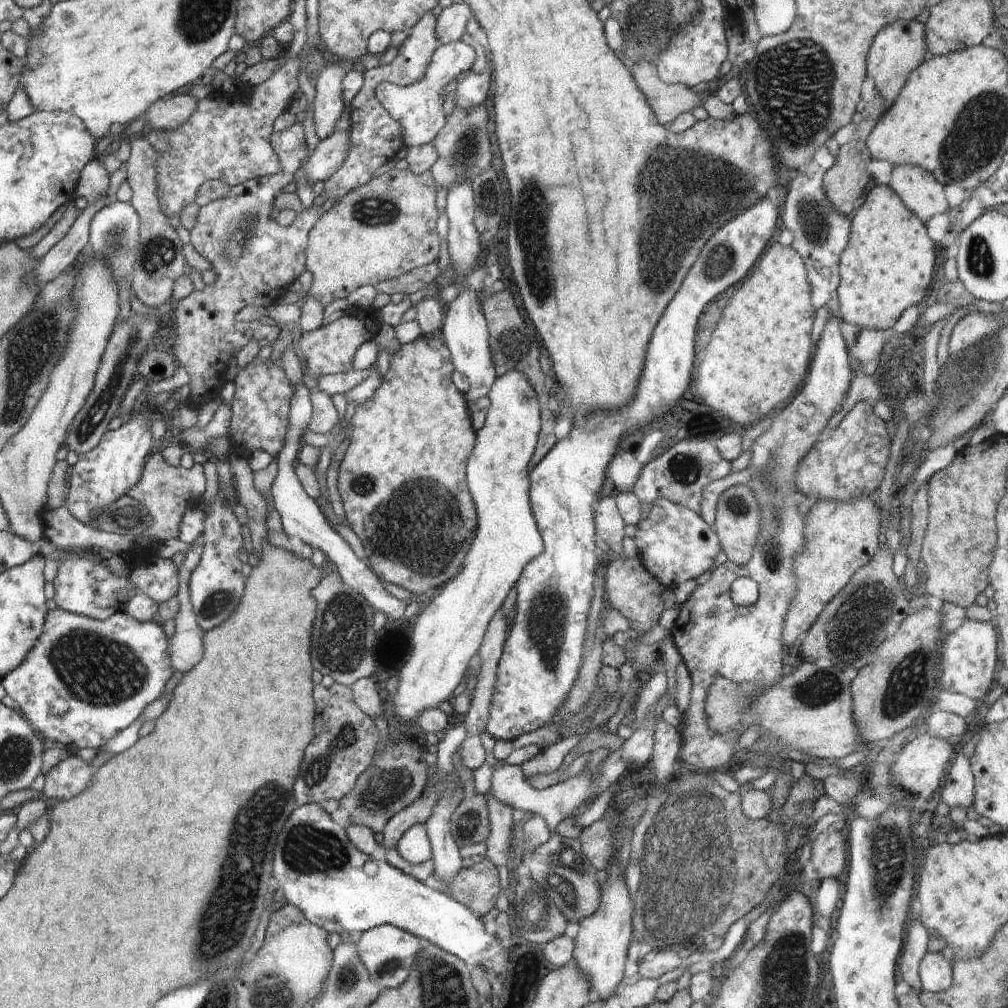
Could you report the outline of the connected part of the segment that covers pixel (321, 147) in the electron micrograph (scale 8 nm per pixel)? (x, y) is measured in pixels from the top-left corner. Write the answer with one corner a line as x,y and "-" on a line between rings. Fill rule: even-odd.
334,132
329,138
319,140
312,156
304,162
304,174
314,186
319,181
326,182
342,168
350,150
347,132

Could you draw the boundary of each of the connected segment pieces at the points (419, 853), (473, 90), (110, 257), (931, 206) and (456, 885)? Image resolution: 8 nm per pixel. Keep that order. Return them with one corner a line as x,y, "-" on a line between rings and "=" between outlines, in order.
420,822
414,824
412,828
408,828
402,834
402,839
398,840
395,848
400,856
412,866
424,864
424,862
433,858
425,824
420,824
=
472,70
458,74
453,81
458,83
454,94
454,106
462,108
462,110
484,105
487,95
492,89
490,76
=
117,201
98,210
90,222
88,246
94,258
104,260
110,266
117,282
124,276
130,278
140,246
140,218
131,204
=
910,164
896,166
890,174
889,186
922,223
937,214
954,213
948,205
944,186
924,168
=
484,858
478,864
474,864
469,868
462,868
458,872
458,876
446,884
446,892
453,900
464,904
477,917
484,917
492,908
496,907
498,896
500,896
501,886
499,884
499,871
497,867

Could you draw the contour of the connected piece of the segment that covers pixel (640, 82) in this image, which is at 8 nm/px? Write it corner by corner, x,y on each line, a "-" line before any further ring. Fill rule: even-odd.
636,62
630,66
630,72
658,122
664,126
669,126
680,114
692,113
694,108
702,105
692,88
662,82
652,62

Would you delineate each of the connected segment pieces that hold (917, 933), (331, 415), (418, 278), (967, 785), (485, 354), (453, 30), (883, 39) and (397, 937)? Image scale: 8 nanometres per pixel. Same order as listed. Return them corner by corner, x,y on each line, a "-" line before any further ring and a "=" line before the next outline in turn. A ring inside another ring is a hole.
910,915
906,922
902,952
897,962
901,972
899,979
920,994
923,987
919,978
919,966
927,952
929,934
920,920
912,919
914,918
=
319,390
310,391
310,399
312,400
312,408
314,414
308,429
315,434
330,433
337,424
342,424
344,421
340,419
340,414
332,402
332,398
=
436,263
412,270
398,278
388,278
388,280
378,282
375,288
378,292
386,295
415,293
417,290
428,287
428,284
434,280
440,281
439,277
442,273
=
963,752
955,753
948,780
942,789
942,804
948,808
969,808
974,804
975,781
969,759
=
462,290
450,304
438,334
450,352
450,362
454,370
466,376
470,390
465,394
467,408
476,411
474,402
490,393
492,384
496,381
496,368
490,352
490,330
478,304
477,292
=
466,2
444,8
436,19
435,36
437,45
448,45
450,42
461,40
462,34
466,31
466,24
472,17
472,10
=
896,20
884,26
874,36
867,57
866,72
867,76
874,80
878,94
888,104
894,102
900,95
908,76
931,56
924,38
925,26
918,20
=
384,924
376,928
369,929
356,937
356,952
362,960
362,964
368,968
370,976
382,986
382,988
397,988
406,982
410,968
414,964
416,954
420,952
420,938
404,932
400,928
390,924

